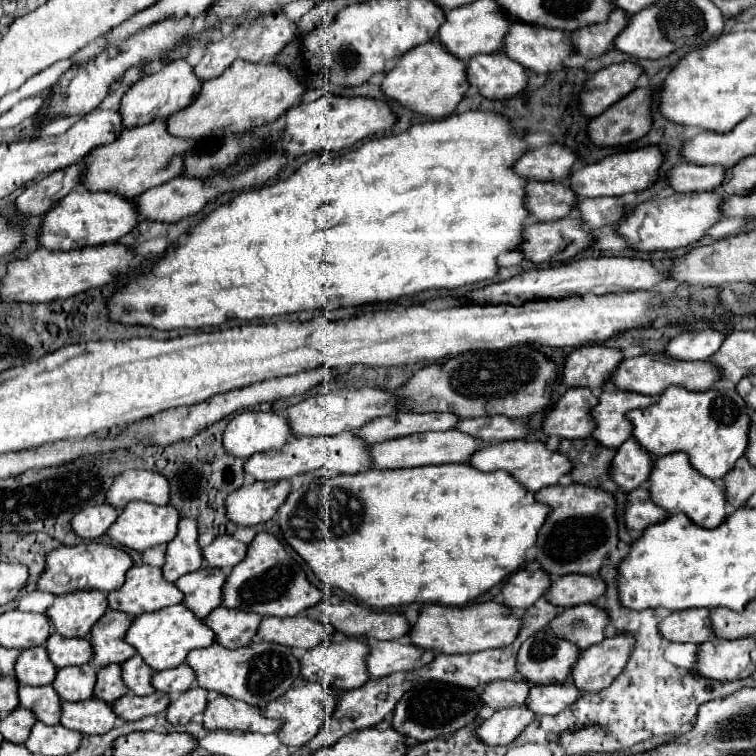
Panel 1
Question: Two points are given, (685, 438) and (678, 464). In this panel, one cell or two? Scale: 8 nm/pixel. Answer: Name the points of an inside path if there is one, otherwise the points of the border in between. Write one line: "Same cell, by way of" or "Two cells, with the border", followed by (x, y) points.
Two cells, with the border (654, 458), (676, 454), (676, 452), (686, 453), (689, 463), (692, 463), (694, 470), (697, 470), (707, 479), (721, 482)

